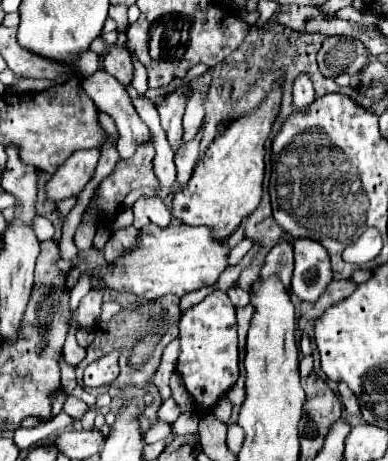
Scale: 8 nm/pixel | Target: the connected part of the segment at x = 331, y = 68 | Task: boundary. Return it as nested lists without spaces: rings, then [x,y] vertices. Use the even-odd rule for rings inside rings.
[[[327,37],[317,53],[317,63],[327,77],[337,77],[341,73],[355,75],[369,63],[369,51],[357,39]]]

